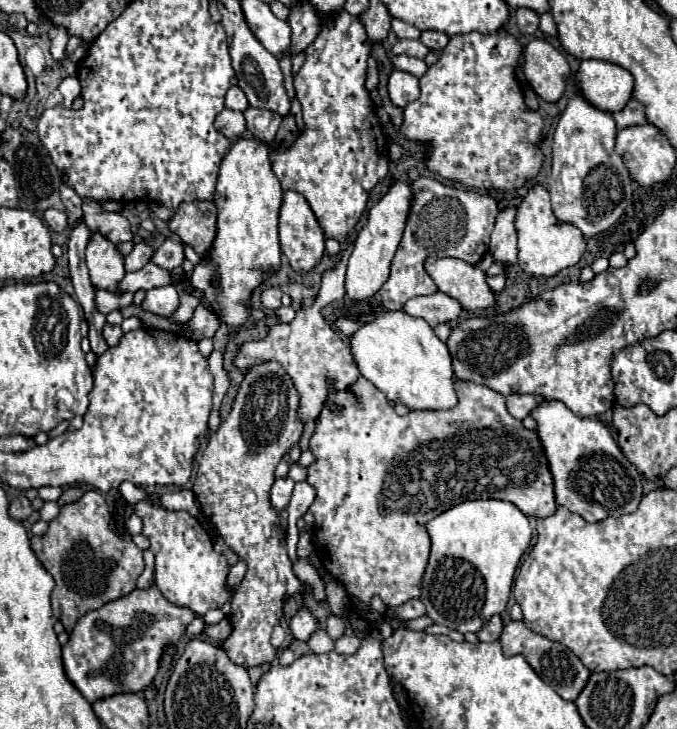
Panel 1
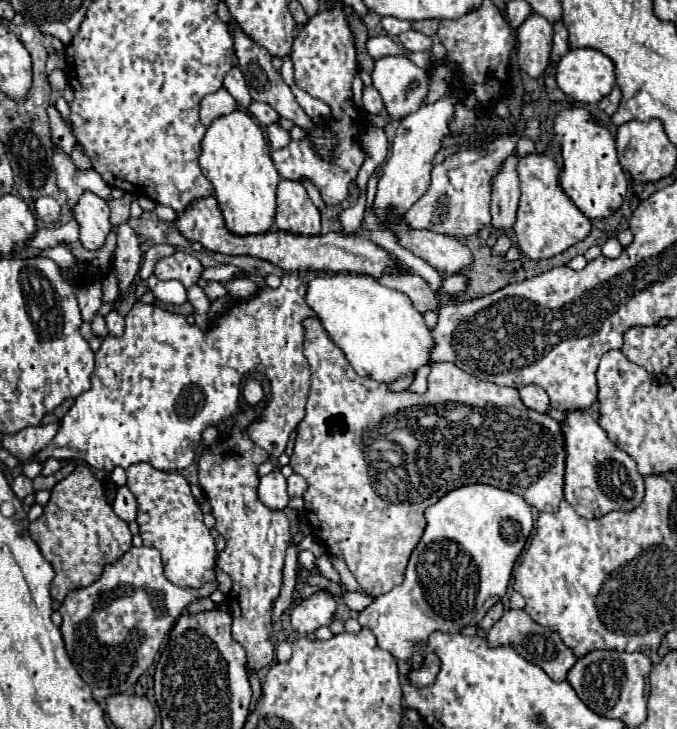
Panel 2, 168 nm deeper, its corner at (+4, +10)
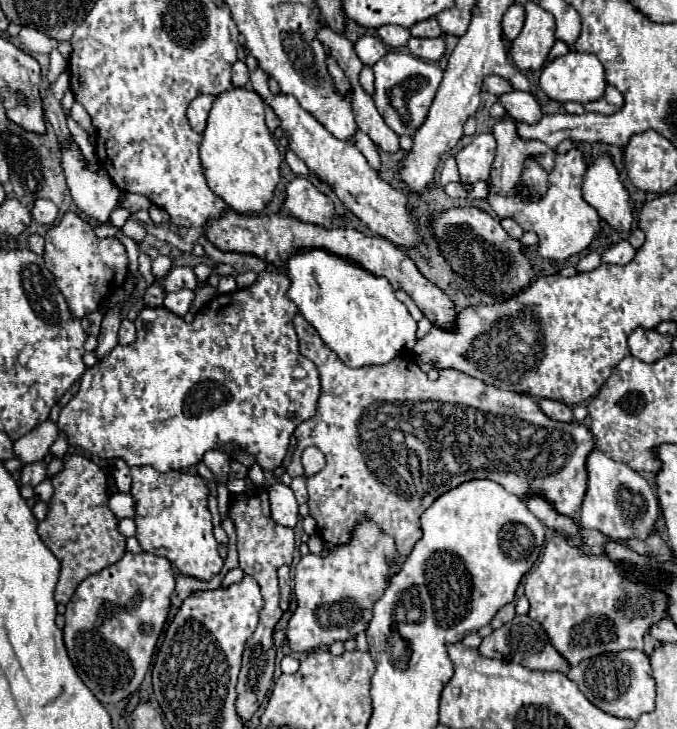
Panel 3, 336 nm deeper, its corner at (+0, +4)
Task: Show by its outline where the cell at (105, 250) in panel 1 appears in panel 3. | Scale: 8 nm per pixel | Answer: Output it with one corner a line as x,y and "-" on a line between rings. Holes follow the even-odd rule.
75,144
73,148
63,150
61,164
77,210
87,218
95,218
99,224
107,224
111,212
119,206
121,190
111,178
85,170
83,156

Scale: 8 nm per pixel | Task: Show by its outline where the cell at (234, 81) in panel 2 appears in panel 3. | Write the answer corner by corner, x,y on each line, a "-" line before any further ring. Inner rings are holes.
245,62
233,64
233,86
247,86
249,84
249,70

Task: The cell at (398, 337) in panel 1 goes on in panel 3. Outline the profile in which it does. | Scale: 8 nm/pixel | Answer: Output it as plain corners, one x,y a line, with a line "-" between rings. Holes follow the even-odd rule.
309,250
287,260
287,274
291,278
289,298
297,304
299,312
305,320
317,330
321,340
351,368
361,366
383,366
393,358
399,358
401,352
411,352
417,342
417,322
411,318
409,310
403,302
395,298
395,290
387,282
387,278
373,276
371,272
359,268
351,260
339,258
325,250

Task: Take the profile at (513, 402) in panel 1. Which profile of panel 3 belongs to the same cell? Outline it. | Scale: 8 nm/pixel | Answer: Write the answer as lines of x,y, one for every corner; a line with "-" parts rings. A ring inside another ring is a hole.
543,398
543,400
539,400
539,406
541,406
541,410
543,410
549,418
553,418
553,420
573,422
573,414
571,414
571,408
569,408
567,404
561,404
561,402

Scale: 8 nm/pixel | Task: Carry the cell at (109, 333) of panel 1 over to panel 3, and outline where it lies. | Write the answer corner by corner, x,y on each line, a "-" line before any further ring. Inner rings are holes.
123,320
119,328
119,344
131,344
135,340
135,326
131,320

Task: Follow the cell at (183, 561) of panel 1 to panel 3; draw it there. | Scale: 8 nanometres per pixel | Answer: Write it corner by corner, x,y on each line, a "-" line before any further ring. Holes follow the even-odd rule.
151,466
131,468
133,486
131,496
135,498
135,524
137,540
145,552
169,558
179,574
197,580
211,580
223,568
223,560
217,552
217,540
213,538
211,514
207,508
209,490
199,474
191,472
157,472

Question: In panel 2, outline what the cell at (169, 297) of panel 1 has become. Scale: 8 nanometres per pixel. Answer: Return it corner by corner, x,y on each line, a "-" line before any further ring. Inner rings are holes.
149,276
147,280
151,292
155,294
155,298
163,304
183,304
187,300
187,290
181,282
177,280
159,280
157,276

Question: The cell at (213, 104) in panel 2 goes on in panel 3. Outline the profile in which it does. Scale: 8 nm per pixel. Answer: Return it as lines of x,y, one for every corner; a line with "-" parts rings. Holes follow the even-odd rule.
201,94
197,96
189,108
187,108
187,118
189,118
189,124
195,132
203,132
205,130
205,122
207,122
207,116
209,116
209,110
213,106
213,96
209,94

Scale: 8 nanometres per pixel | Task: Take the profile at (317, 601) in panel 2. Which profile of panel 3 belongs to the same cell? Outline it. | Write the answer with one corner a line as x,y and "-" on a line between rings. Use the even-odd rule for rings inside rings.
373,522
359,524
353,538
345,546
329,550
327,558
307,554
295,566
295,596
297,610
289,620
287,640
293,650
309,652
329,646
335,640
345,642
363,632
371,620
371,608
385,592
387,558
395,556
393,538
379,532

